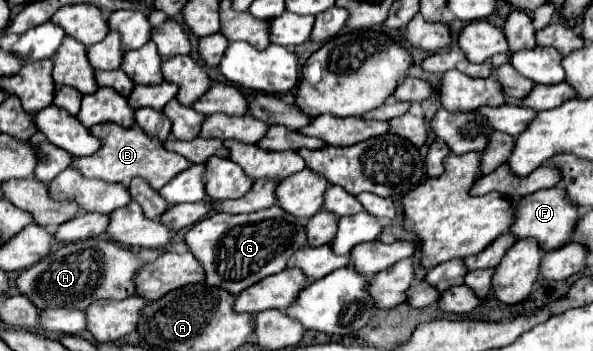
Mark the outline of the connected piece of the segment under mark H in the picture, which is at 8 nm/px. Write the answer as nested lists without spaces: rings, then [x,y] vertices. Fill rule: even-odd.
[[[109,237],[81,239],[59,247],[49,257],[41,259],[37,265],[29,267],[17,279],[17,287],[27,295],[39,309],[75,307],[87,309],[91,303],[103,299],[125,299],[135,295],[133,275],[141,271],[143,259],[129,247],[113,243]]]

